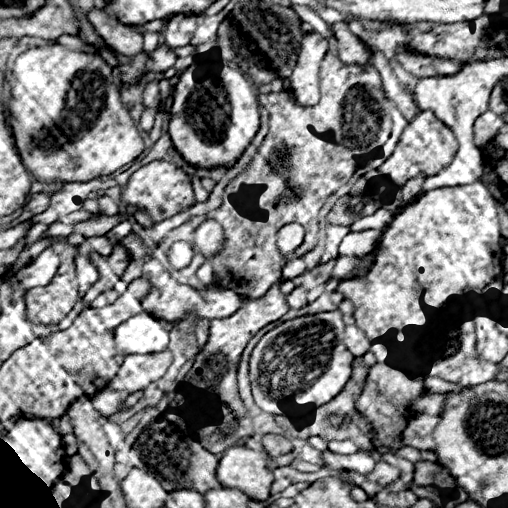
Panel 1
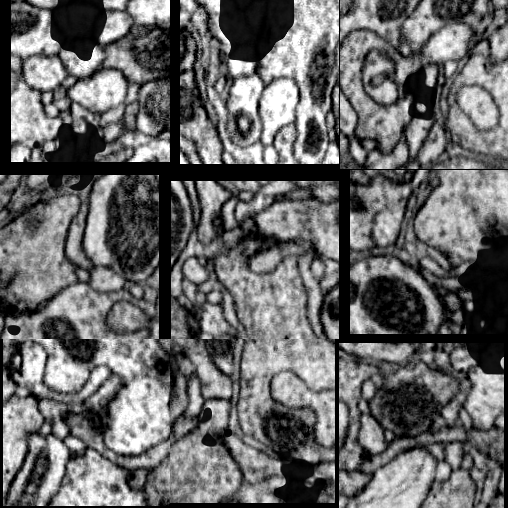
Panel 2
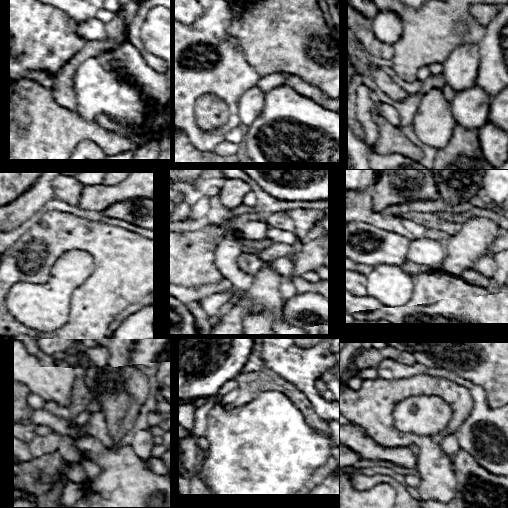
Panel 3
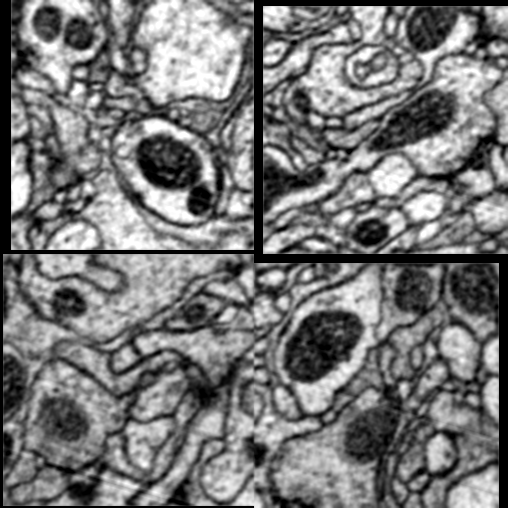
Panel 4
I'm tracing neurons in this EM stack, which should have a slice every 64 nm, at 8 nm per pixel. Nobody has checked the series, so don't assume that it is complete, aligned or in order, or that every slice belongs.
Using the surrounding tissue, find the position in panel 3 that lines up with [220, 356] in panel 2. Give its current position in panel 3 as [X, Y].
[122, 208]

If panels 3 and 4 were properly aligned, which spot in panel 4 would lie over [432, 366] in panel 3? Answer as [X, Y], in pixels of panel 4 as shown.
[390, 113]

